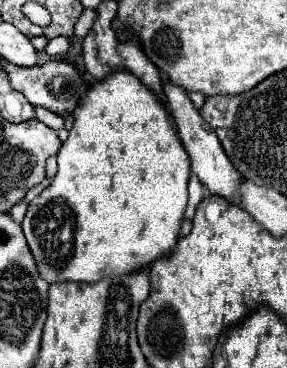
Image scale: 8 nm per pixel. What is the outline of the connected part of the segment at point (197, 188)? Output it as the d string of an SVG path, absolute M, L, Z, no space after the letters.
M194 173L190 175L188 191L190 191L190 199L188 199L188 207L186 207L186 219L192 219L198 203L204 199L204 187L202 187L202 183L198 181L198 177Z

